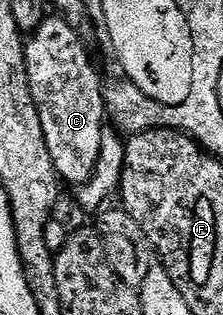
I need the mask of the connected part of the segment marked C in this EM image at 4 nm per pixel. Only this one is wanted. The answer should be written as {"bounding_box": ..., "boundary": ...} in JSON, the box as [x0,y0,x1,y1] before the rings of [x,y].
{"bounding_box":[25,16,107,184],"boundary":[[[60,16],[46,17],[36,30],[28,35],[25,43],[27,60],[27,80],[31,84],[31,96],[37,105],[39,120],[43,124],[43,136],[47,140],[47,152],[51,152],[53,166],[62,179],[76,184],[84,184],[97,168],[103,149],[103,131],[107,117],[102,90],[103,78],[93,67],[89,54],[85,51],[82,35]]]}

